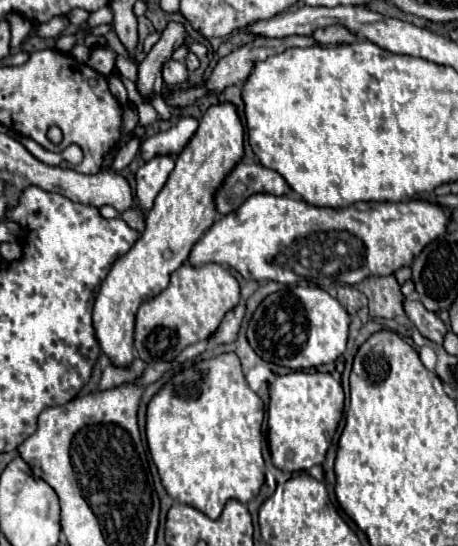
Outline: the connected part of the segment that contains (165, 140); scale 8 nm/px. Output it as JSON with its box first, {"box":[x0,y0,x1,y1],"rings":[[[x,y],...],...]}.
{"box":[142,117,198,161],"rings":[[[184,117],[168,131],[148,137],[142,143],[144,161],[150,161],[156,155],[172,155],[172,157],[180,155],[182,149],[190,143],[190,137],[194,137],[196,129],[198,129],[198,121],[192,117]]]}

